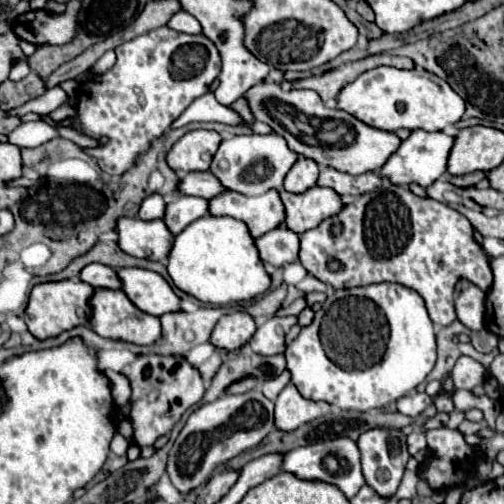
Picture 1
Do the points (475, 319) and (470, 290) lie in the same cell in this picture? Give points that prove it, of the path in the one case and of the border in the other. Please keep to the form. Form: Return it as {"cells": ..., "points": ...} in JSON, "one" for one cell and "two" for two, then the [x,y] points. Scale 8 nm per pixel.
{"cells":"one","points":[[477,305]]}

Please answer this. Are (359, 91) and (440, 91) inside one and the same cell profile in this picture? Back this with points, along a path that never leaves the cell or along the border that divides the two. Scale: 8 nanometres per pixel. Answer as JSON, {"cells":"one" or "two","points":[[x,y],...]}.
{"cells":"one","points":[[398,95]]}

